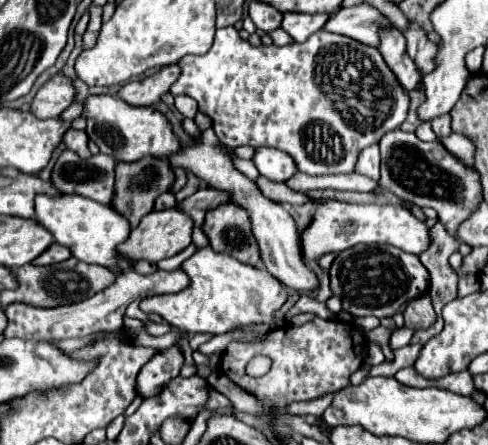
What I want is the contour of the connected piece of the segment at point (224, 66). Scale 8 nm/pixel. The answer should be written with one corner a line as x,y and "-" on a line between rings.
226,26
216,30
214,44
206,54
184,56
178,66
182,74
170,92
174,96
192,96
200,112
212,118
212,128
222,144
228,148
248,144
254,148
272,146
284,150
294,158
296,168
310,176
352,172
358,154
366,146
378,144
386,132
398,128
406,120
410,106
410,96
398,84
398,78
390,72
376,48
326,30
316,32
306,42
252,46
240,38
234,26

